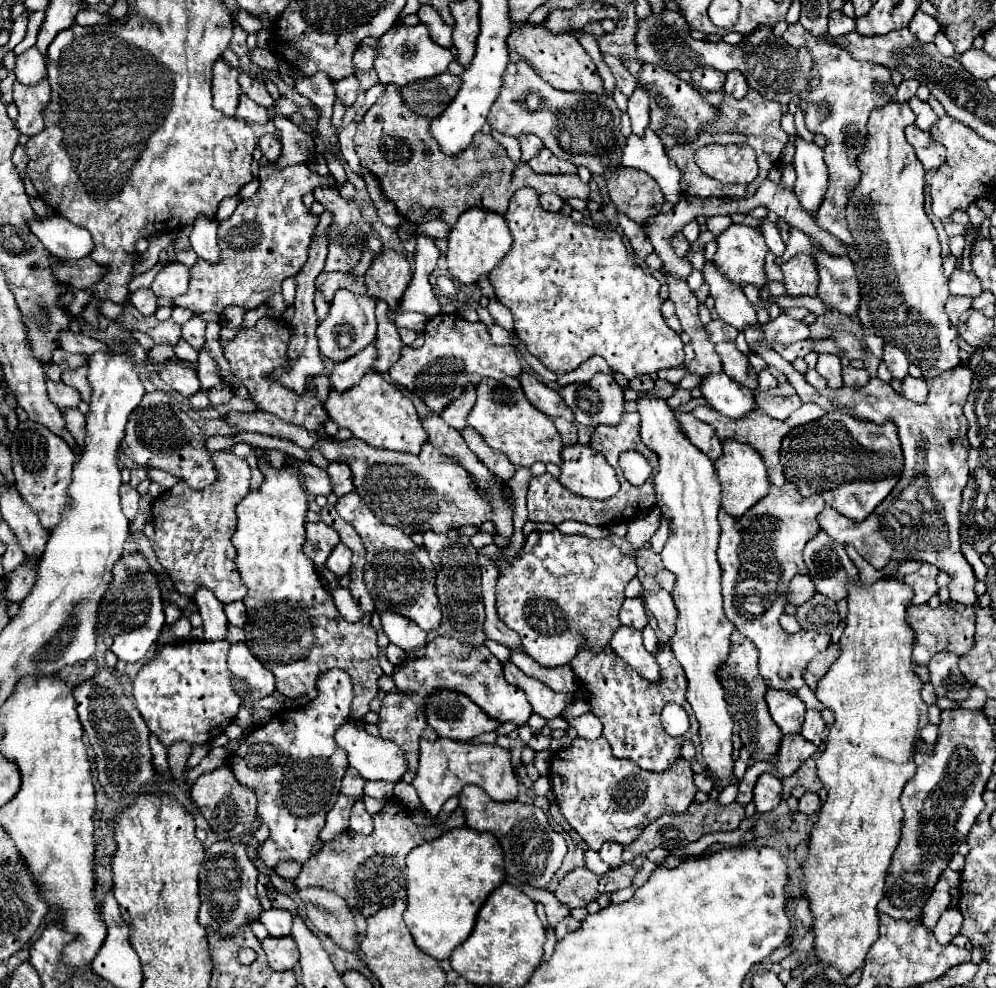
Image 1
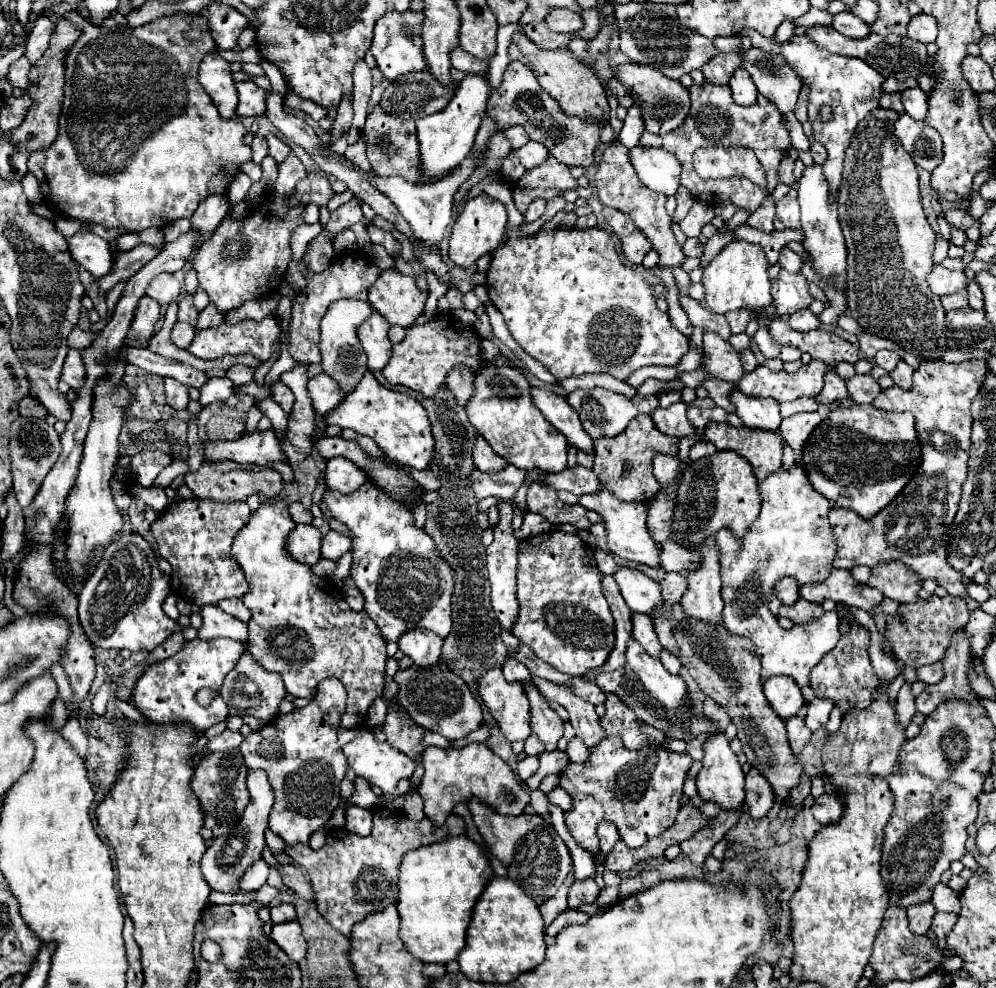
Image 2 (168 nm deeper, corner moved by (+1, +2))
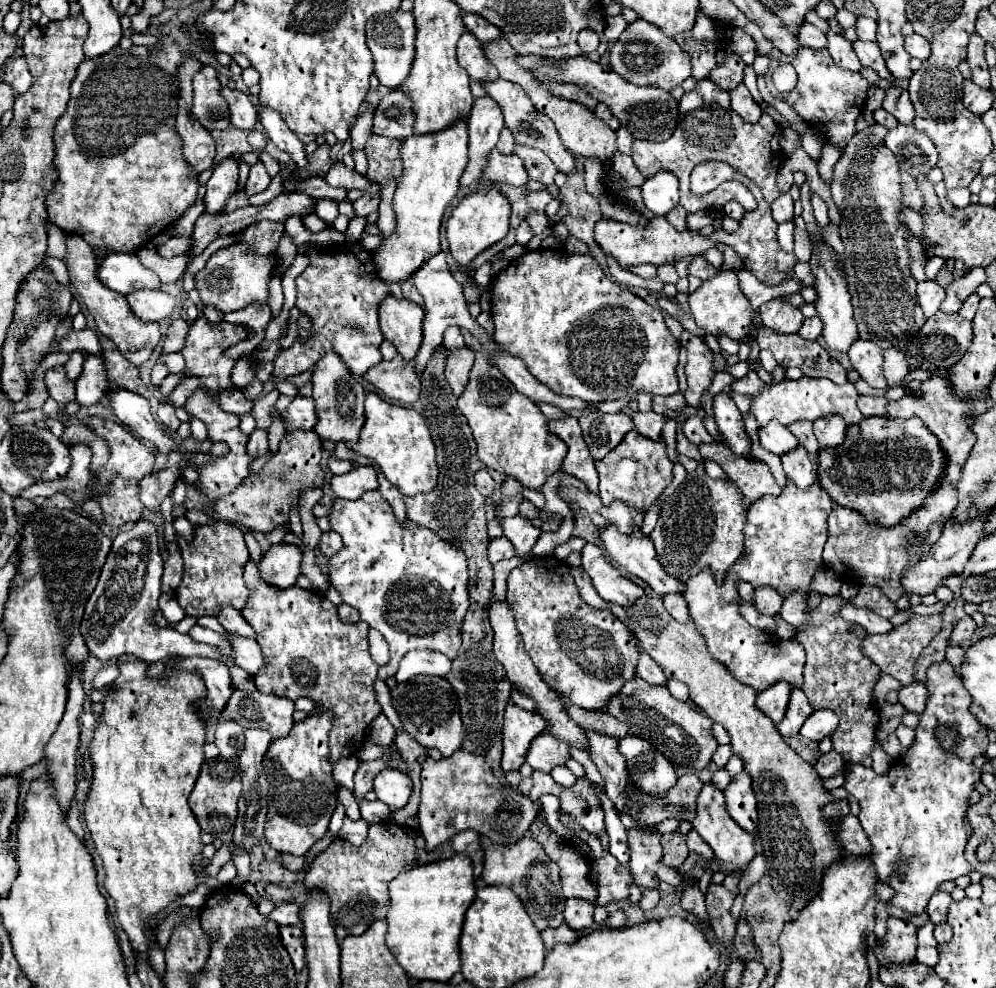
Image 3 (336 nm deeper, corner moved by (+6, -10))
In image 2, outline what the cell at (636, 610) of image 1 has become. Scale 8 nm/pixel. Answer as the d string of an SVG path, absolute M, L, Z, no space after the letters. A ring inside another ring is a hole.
M632 612L632 638L636 638L650 656L658 656L662 646L654 632L654 622L650 616Z

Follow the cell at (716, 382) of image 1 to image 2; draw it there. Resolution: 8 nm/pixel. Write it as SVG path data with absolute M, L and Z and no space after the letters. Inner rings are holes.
M738 388L730 392L730 402L736 408L738 418L748 428L760 428L760 430L778 430L782 418L778 412L778 404L772 398L754 398Z

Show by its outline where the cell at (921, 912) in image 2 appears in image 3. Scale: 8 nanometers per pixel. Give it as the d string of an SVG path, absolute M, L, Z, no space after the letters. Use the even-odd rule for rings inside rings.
M891 918L887 920L887 934L875 946L875 956L881 966L897 962L909 964L915 960L917 950L917 926L907 920Z

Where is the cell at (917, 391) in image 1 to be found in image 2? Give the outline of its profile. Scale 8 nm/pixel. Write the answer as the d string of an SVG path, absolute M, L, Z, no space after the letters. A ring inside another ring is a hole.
M900 360L900 364L890 372L890 378L894 380L896 386L900 386L904 390L910 390L914 386L914 382L912 382L912 368L904 360Z

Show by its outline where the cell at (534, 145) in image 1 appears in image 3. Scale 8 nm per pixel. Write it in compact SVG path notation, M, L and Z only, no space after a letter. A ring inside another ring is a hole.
M503 128L501 130L501 136L499 136L499 142L497 142L497 150L501 154L511 154L513 152L513 146L515 146L515 140L511 136L511 130L509 128Z

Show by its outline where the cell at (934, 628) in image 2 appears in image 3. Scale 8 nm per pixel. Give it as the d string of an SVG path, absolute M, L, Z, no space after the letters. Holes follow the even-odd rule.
M913 614L905 624L895 626L891 632L887 634L875 634L875 636L865 636L863 640L863 654L873 660L883 674L893 676L895 680L899 680L903 686L913 684L913 666L919 658L919 654L923 652L923 648L933 640L933 636L941 630L941 622L943 622L943 614L931 614L931 616L917 616Z

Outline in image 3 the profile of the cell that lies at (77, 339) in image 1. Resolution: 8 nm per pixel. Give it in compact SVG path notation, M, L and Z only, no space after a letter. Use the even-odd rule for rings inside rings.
M231 390L231 392L219 392L215 396L215 400L227 410L227 412L233 412L233 414L245 414L245 412L251 412L253 408L253 400L245 398L245 394L241 390Z

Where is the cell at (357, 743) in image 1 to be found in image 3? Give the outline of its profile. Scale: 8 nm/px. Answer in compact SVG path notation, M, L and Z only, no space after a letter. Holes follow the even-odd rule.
M383 770L379 776L375 776L373 790L381 802L385 802L391 810L397 810L407 804L413 792L413 782L405 772Z

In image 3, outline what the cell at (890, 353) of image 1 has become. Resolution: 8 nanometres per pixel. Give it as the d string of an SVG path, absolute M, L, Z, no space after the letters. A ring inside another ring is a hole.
M859 339L851 346L847 356L851 360L851 366L859 372L859 376L871 388L879 388L879 390L887 388L887 382L885 382L885 376L883 376L883 370L881 370L883 350L877 344Z

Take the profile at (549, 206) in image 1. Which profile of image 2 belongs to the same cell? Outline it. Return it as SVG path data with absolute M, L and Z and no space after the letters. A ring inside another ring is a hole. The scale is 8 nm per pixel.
M538 198L538 200L534 200L534 202L530 204L524 220L526 220L526 222L534 222L534 220L538 220L538 218L544 214L544 210L546 210L546 200Z

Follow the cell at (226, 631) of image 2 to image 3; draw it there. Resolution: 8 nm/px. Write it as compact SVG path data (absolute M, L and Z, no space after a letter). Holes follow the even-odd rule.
M229 634L229 642L235 648L235 664L241 666L247 674L255 676L263 666L263 654L261 654L259 644L255 640L241 638L235 634Z

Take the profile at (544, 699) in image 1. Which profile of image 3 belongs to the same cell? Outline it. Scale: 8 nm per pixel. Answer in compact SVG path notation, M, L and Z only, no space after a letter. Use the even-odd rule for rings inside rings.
M549 732L539 736L539 740L531 744L529 754L527 754L527 762L531 764L531 768L539 772L547 772L547 774L555 766L563 766L569 758L571 754L569 754L567 744L559 744L559 740L555 740Z

